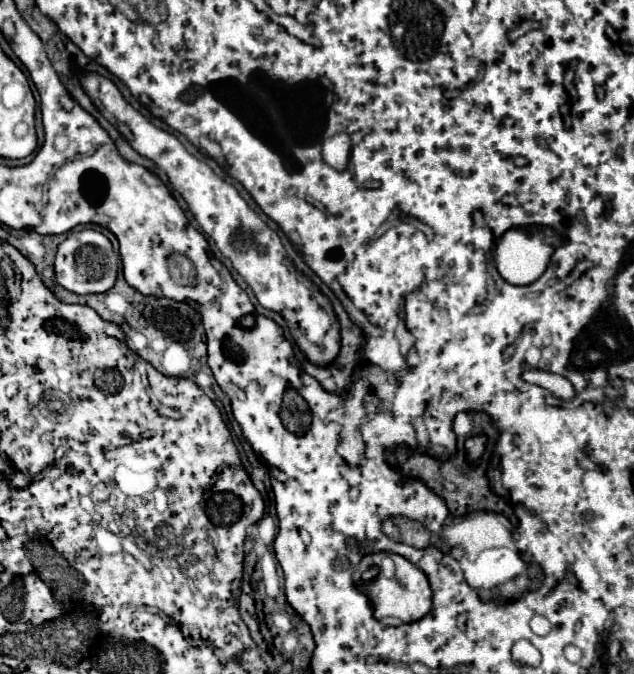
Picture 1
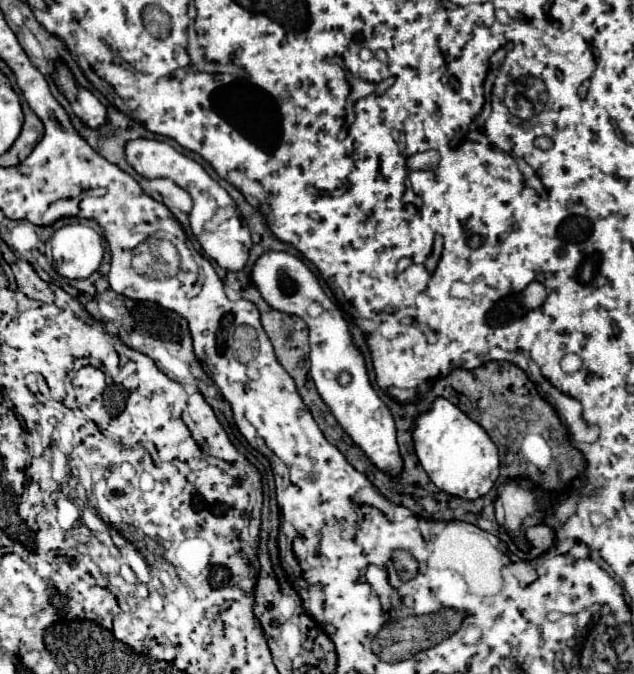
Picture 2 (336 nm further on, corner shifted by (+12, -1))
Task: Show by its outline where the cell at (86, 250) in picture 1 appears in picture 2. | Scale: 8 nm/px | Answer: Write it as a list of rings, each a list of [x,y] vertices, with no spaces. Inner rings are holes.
[[[68,224],[54,232],[50,238],[52,264],[60,276],[66,278],[88,278],[98,270],[104,244],[102,236],[82,224]]]

